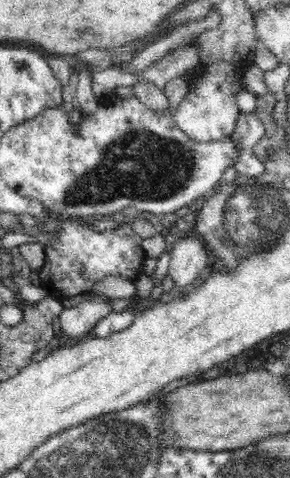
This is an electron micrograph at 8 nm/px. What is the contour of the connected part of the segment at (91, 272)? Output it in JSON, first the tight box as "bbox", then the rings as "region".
{"bbox":[39,218,145,303],"region":[[[59,218],[62,224],[55,237],[44,245],[45,263],[39,270],[40,287],[48,295],[71,303],[84,297],[89,287],[100,282],[104,276],[123,276],[133,282],[138,278],[145,262],[144,249],[129,221],[120,227],[98,231],[79,219]]]}

